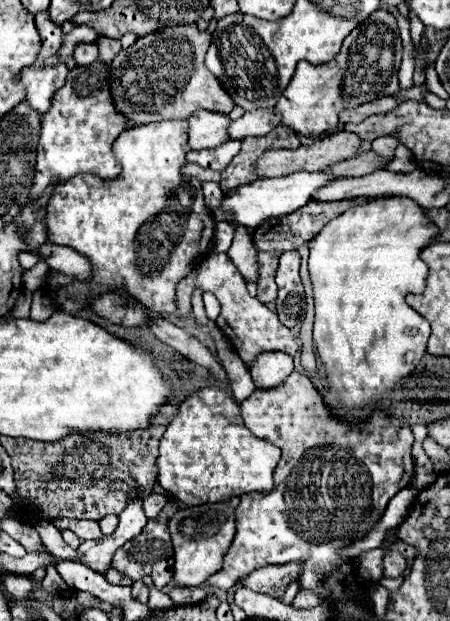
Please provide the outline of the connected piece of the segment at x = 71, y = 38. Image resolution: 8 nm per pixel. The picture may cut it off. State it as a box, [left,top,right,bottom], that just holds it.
[58,25,98,63]

